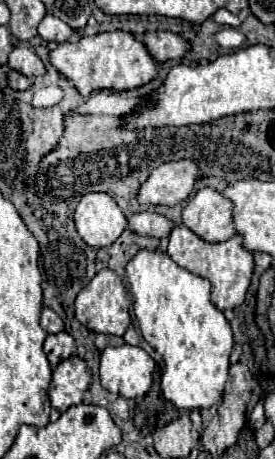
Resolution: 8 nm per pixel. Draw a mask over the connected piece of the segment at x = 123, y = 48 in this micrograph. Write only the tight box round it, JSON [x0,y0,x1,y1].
[49,31,157,97]

